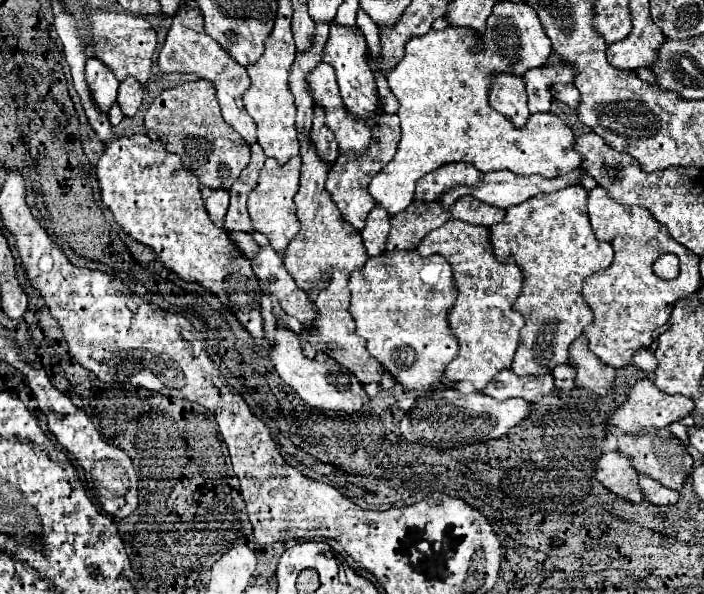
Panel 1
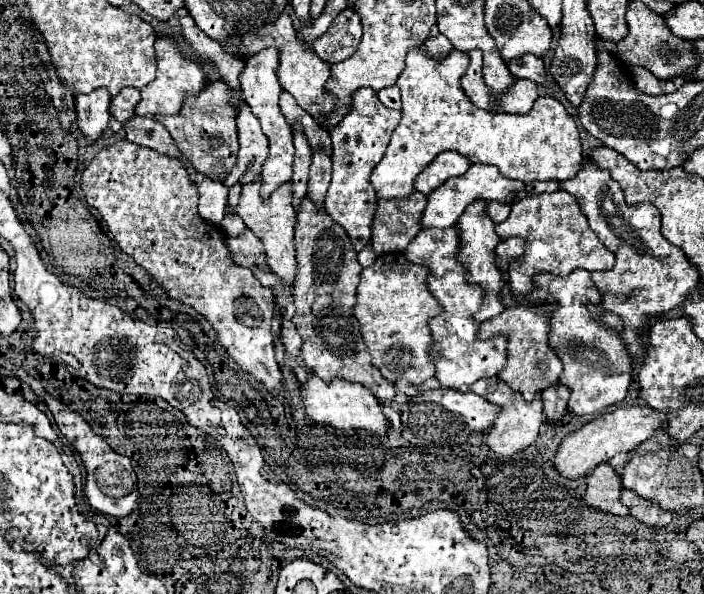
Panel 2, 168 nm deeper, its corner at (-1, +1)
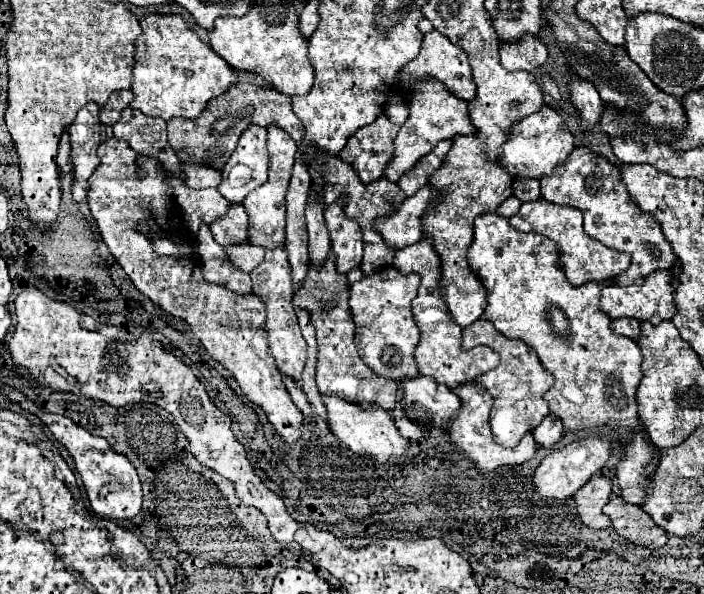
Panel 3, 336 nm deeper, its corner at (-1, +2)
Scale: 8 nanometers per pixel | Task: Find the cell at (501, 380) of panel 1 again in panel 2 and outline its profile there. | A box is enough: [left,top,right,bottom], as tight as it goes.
[469,378,543,456]

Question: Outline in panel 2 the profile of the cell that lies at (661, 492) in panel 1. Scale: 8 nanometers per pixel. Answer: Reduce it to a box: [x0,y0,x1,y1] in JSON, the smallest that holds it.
[621,490,673,528]

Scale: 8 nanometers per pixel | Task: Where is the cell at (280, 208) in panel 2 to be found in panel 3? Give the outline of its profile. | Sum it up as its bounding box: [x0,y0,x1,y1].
[251,245,307,381]

